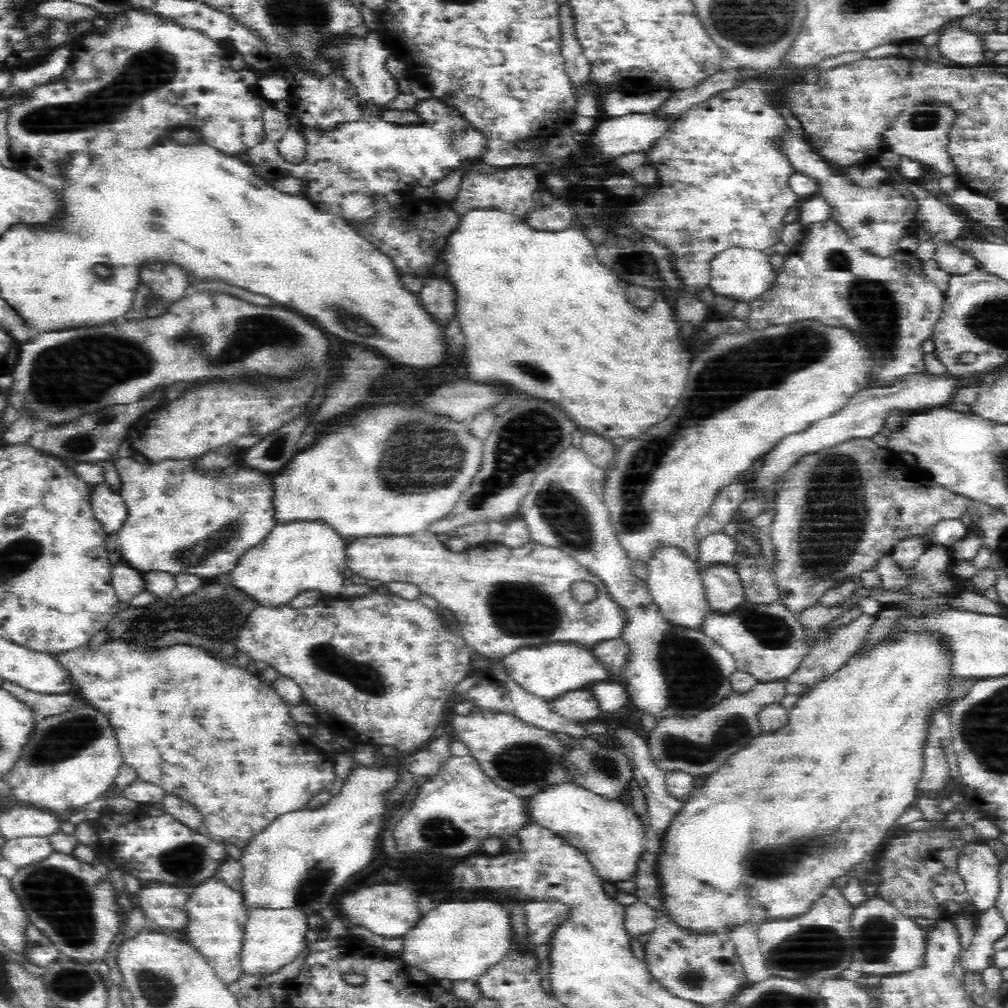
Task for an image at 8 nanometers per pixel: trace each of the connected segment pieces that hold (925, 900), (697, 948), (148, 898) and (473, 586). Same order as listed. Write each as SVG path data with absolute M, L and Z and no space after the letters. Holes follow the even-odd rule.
M946 827L936 828L930 832L913 830L910 836L898 836L890 838L884 858L882 858L882 876L883 881L879 884L881 900L898 910L906 919L915 921L924 919L930 921L950 921L967 906L969 896L964 885L964 881L956 875L954 865L956 864L957 853L964 846L964 841L958 841L953 834L953 829Z
M662 922L648 932L644 961L649 975L668 995L686 1002L706 1006L731 999L748 985L739 958L724 932L704 934L676 922Z
M148 884L138 892L143 912L152 924L170 934L188 928L188 906L194 888L176 888L167 884Z
M430 529L418 532L418 534L412 536L363 536L351 539L347 548L347 567L352 570L358 576L370 580L381 580L384 583L388 582L400 582L404 584L413 584L420 589L421 594L426 594L430 598L434 598L438 602L439 606L450 610L456 620L458 620L458 626L461 628L459 633L460 637L464 640L464 643L472 650L473 653L479 653L492 660L502 660L505 656L511 655L512 652L518 651L519 648L526 647L540 647L542 644L550 644L550 642L578 642L580 645L596 646L599 643L603 643L608 640L622 639L624 630L628 624L631 624L631 616L628 615L628 608L624 603L620 603L612 597L611 592L608 591L607 584L596 575L595 572L590 571L583 564L580 564L574 557L566 554L564 550L552 546L545 545L536 540L530 539L526 544L519 547L509 547L508 545L498 546L498 543L492 548L492 550L480 550L477 546L473 546L468 550L462 552L450 551L444 543L438 541L436 534ZM576 582L588 582L594 586L596 590L596 598L590 600L590 602L578 602L572 594L572 586Z

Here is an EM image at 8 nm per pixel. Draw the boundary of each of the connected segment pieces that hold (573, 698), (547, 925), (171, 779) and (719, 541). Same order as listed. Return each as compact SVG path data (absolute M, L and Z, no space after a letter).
M590 688L568 692L558 699L552 699L550 705L556 712L567 716L573 721L590 721L602 716L604 710L596 693Z
M538 899L525 902L528 939L538 945L552 940L558 928L562 928L572 918L572 908L566 901L558 899Z
M110 637L107 642L102 642L98 646L80 646L72 651L58 654L59 661L72 673L72 680L80 688L84 700L90 703L91 707L97 708L102 714L108 717L116 738L120 745L120 751L124 753L125 764L134 769L140 781L162 787L167 794L175 796L188 804L191 804L205 818L203 829L214 836L217 840L224 841L226 844L236 846L240 851L244 851L254 836L259 835L267 826L274 822L276 816L283 815L284 812L302 810L306 807L308 800L324 788L332 784L335 764L332 764L332 756L318 749L313 741L308 737L298 734L298 723L292 718L291 705L275 688L272 688L272 681L260 680L260 671L250 672L246 668L237 665L227 664L225 661L216 657L198 646L192 644L172 644L166 647L156 647L142 645L124 637Z
M720 532L704 536L694 560L697 572L704 574L710 566L731 566L734 549L735 539L729 535Z

